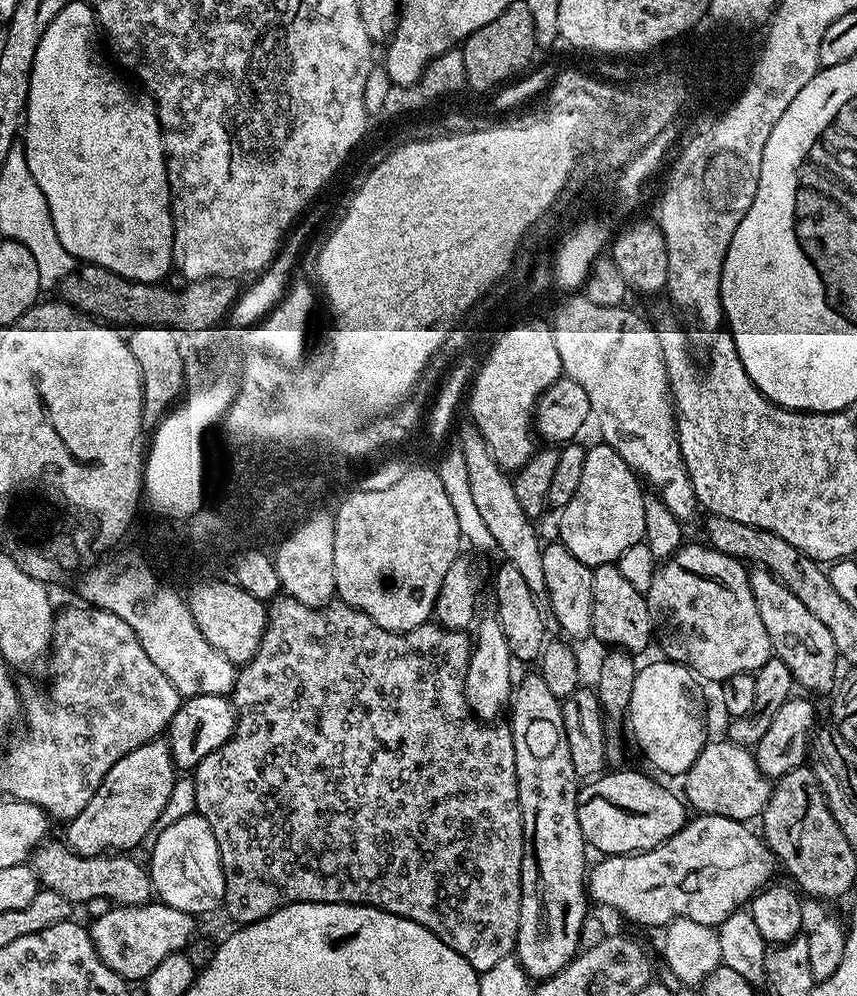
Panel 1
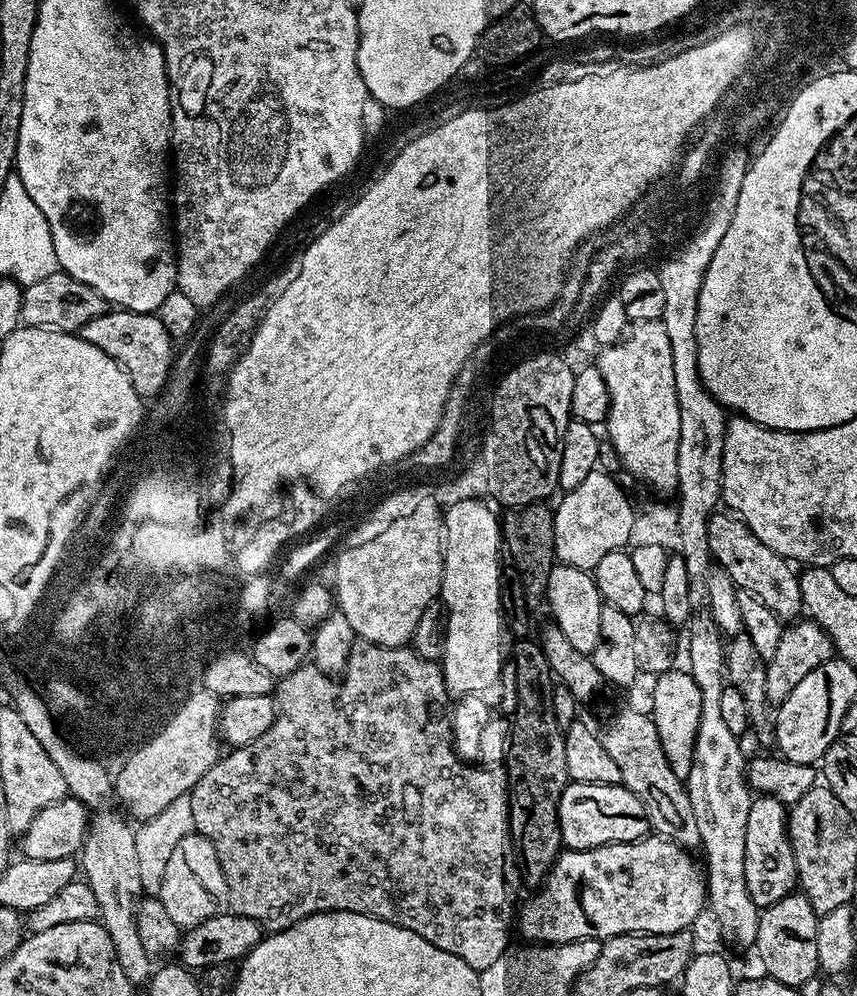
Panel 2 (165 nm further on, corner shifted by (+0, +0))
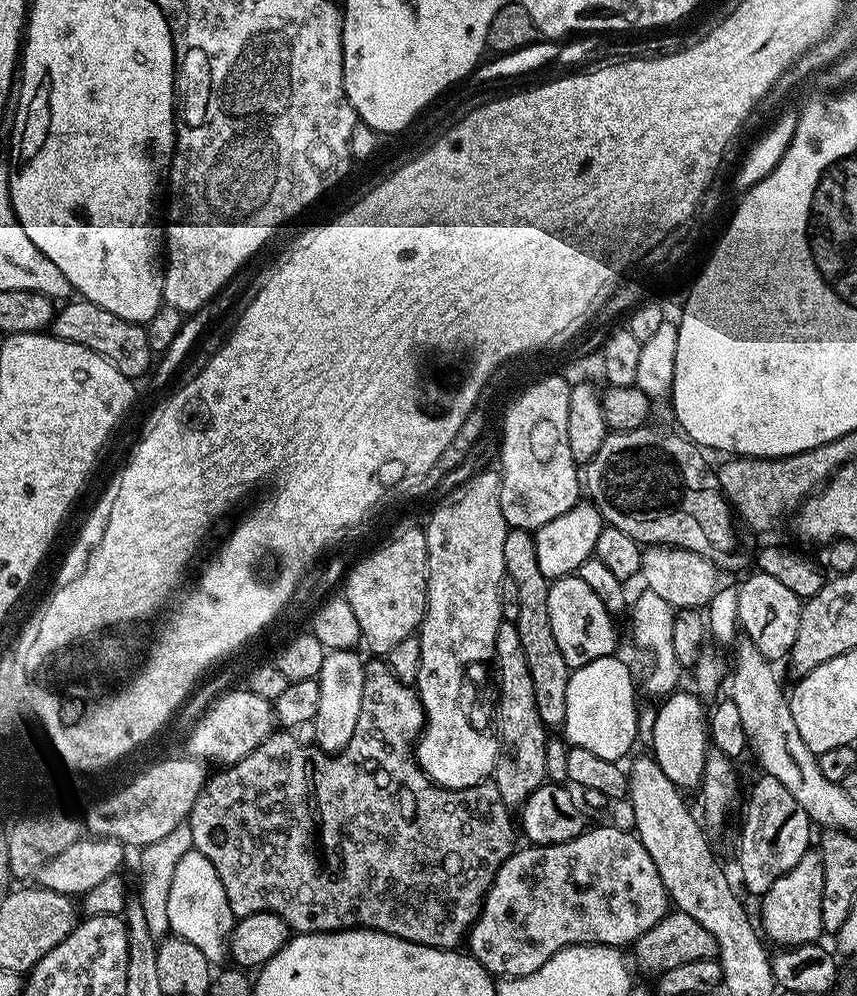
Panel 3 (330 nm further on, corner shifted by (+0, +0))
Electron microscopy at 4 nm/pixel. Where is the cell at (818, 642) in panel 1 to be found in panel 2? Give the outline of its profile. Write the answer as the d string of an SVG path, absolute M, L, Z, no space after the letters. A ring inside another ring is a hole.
M735 514L713 515L708 521L708 541L712 551L712 559L719 567L730 574L737 589L751 592L781 621L792 622L804 612L804 595L800 589L800 578L797 569L785 560L766 542L762 542L744 521ZM793 568L793 569L792 569Z

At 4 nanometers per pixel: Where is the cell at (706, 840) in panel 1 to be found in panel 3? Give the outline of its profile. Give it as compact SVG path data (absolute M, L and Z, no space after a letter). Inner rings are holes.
M589 827L570 842L513 851L484 895L484 907L466 937L467 951L493 977L507 978L534 974L555 952L575 944L625 946L646 934L669 911L670 901L646 846L639 836L628 832Z

